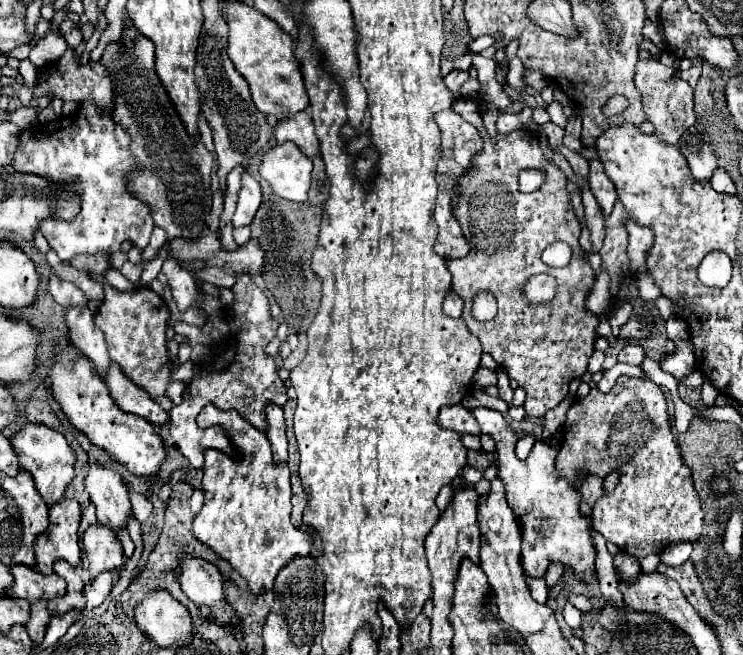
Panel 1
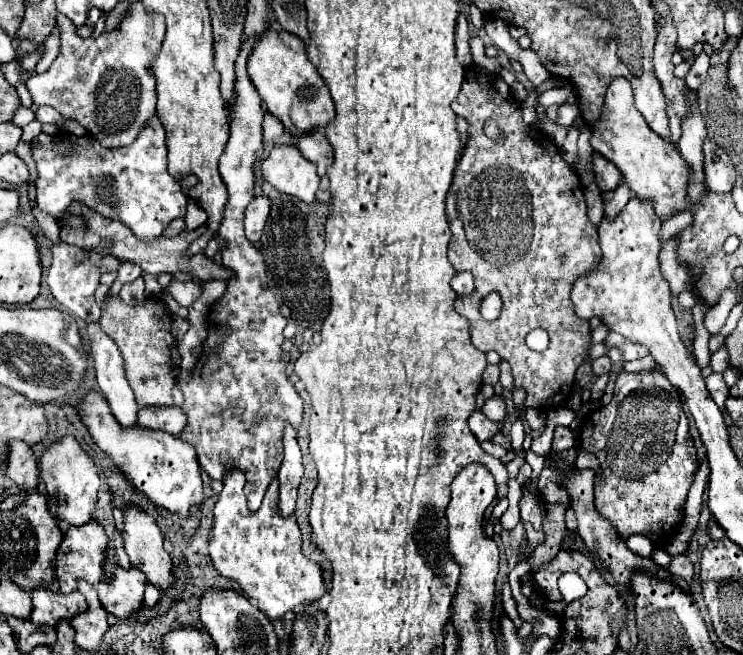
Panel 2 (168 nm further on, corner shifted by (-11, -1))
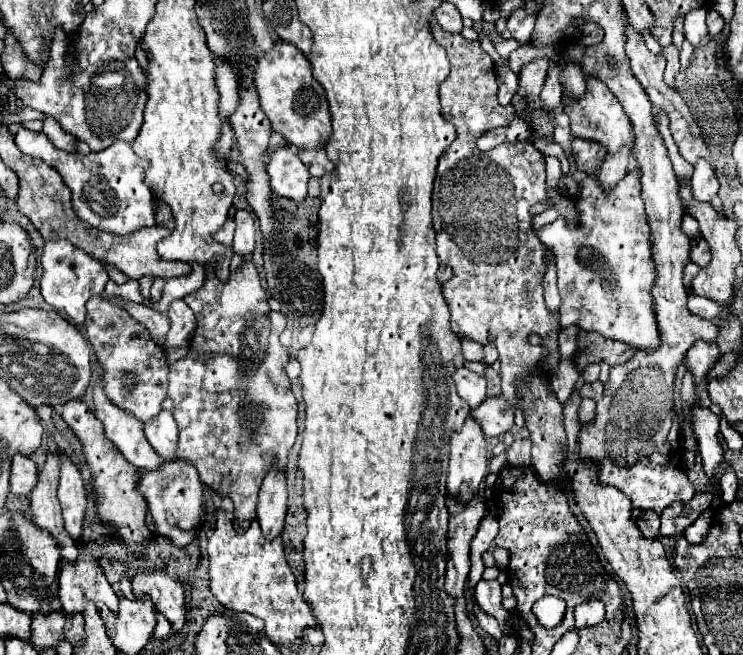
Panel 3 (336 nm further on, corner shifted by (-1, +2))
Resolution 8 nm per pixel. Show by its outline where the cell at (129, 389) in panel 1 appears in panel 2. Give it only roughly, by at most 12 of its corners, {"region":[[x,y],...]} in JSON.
{"region":[[181,407],[139,409],[139,425],[179,437],[185,429]]}

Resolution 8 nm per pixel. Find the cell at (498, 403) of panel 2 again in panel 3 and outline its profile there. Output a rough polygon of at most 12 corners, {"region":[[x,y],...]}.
{"region":[[467,368],[453,374],[459,396],[477,408],[487,380]]}

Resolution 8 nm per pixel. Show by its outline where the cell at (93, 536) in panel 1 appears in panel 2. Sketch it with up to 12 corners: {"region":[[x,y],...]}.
{"region":[[121,569],[95,585],[115,619],[129,619],[143,605],[147,577]]}

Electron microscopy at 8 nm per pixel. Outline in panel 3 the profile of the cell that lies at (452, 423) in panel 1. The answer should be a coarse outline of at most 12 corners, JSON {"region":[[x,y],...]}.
{"region":[[503,396],[487,398],[471,418],[487,438],[511,430],[515,410]]}

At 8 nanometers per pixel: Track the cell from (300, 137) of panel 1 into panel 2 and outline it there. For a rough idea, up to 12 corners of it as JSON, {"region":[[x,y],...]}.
{"region":[[323,131],[297,141],[305,159],[323,177],[333,163],[333,149]]}

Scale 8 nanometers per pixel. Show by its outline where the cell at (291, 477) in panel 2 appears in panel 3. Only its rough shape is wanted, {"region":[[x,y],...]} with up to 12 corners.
{"region":[[271,466],[259,490],[257,520],[265,538],[283,530],[287,474]]}

